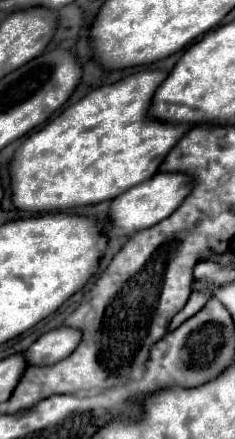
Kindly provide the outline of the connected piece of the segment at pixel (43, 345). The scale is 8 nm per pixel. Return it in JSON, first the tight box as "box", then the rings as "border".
{"box":[23,327,79,365],"border":[[[57,327],[45,335],[41,335],[23,355],[27,365],[53,365],[67,355],[71,355],[73,347],[79,343],[77,329]]]}

